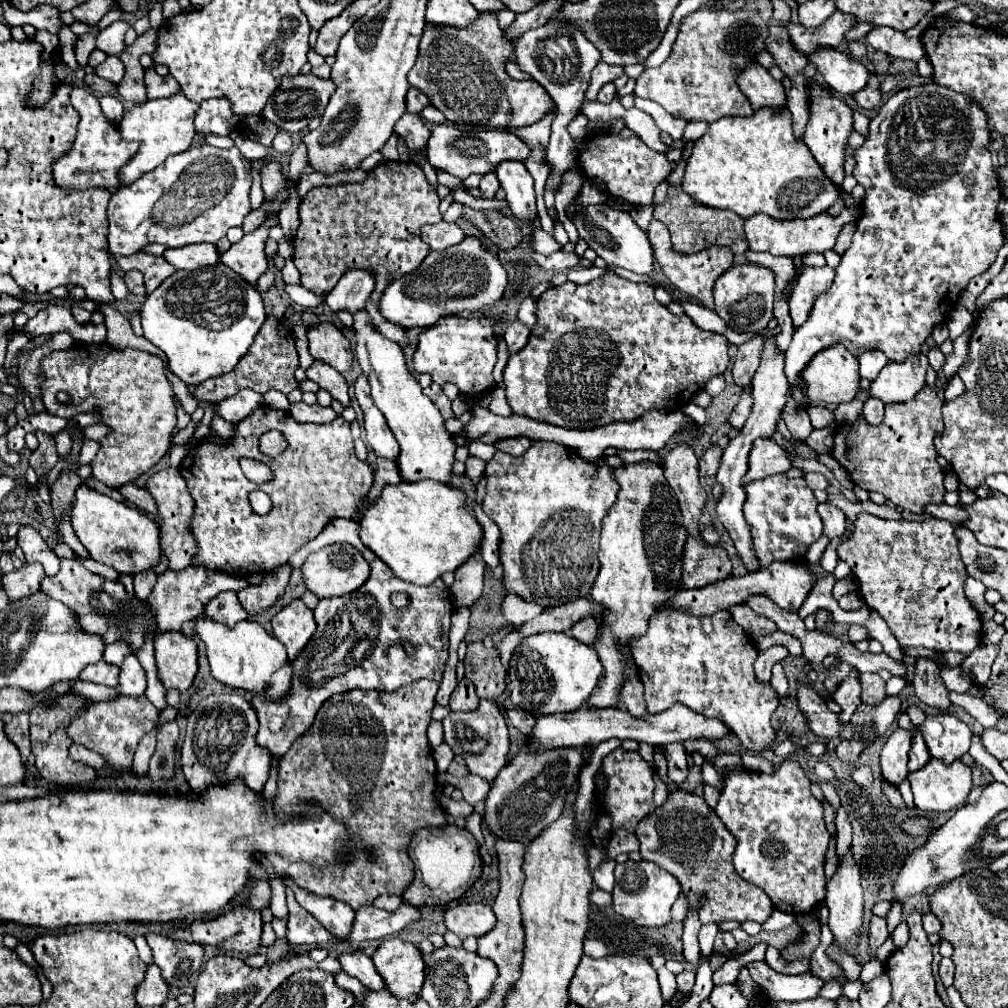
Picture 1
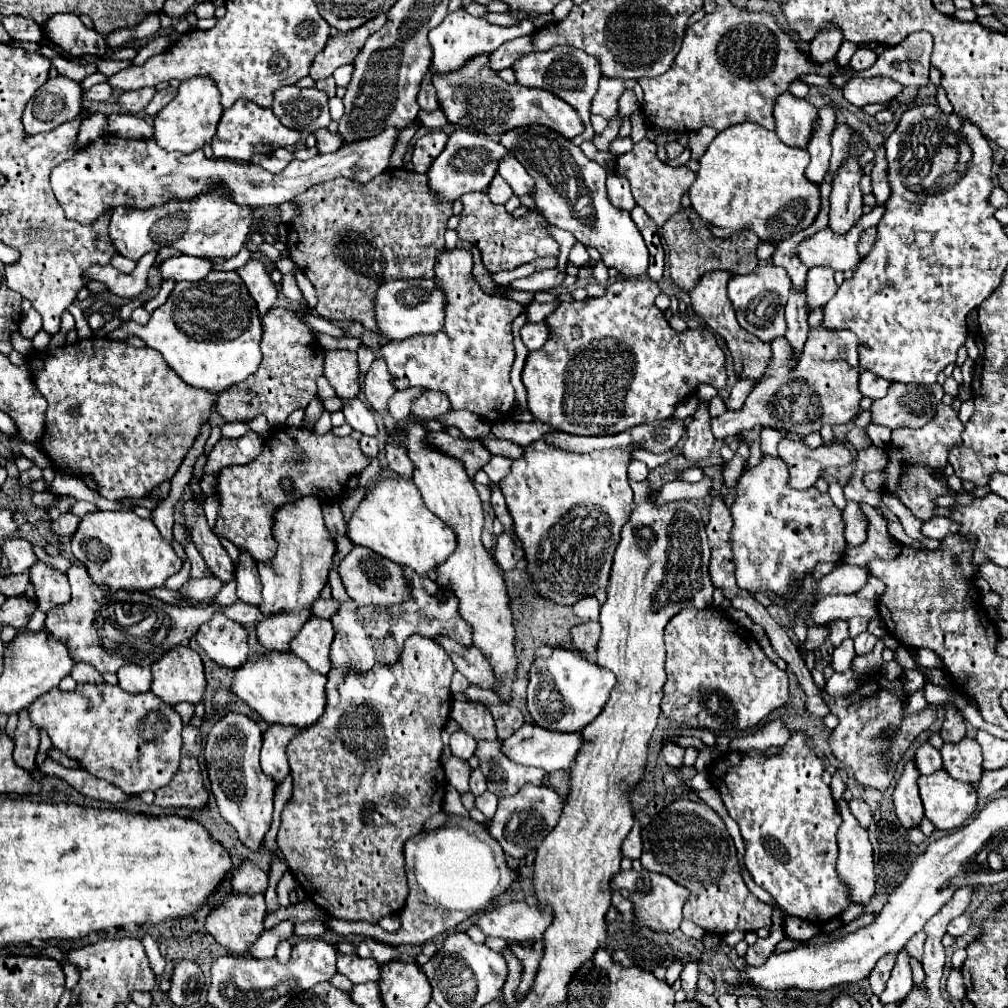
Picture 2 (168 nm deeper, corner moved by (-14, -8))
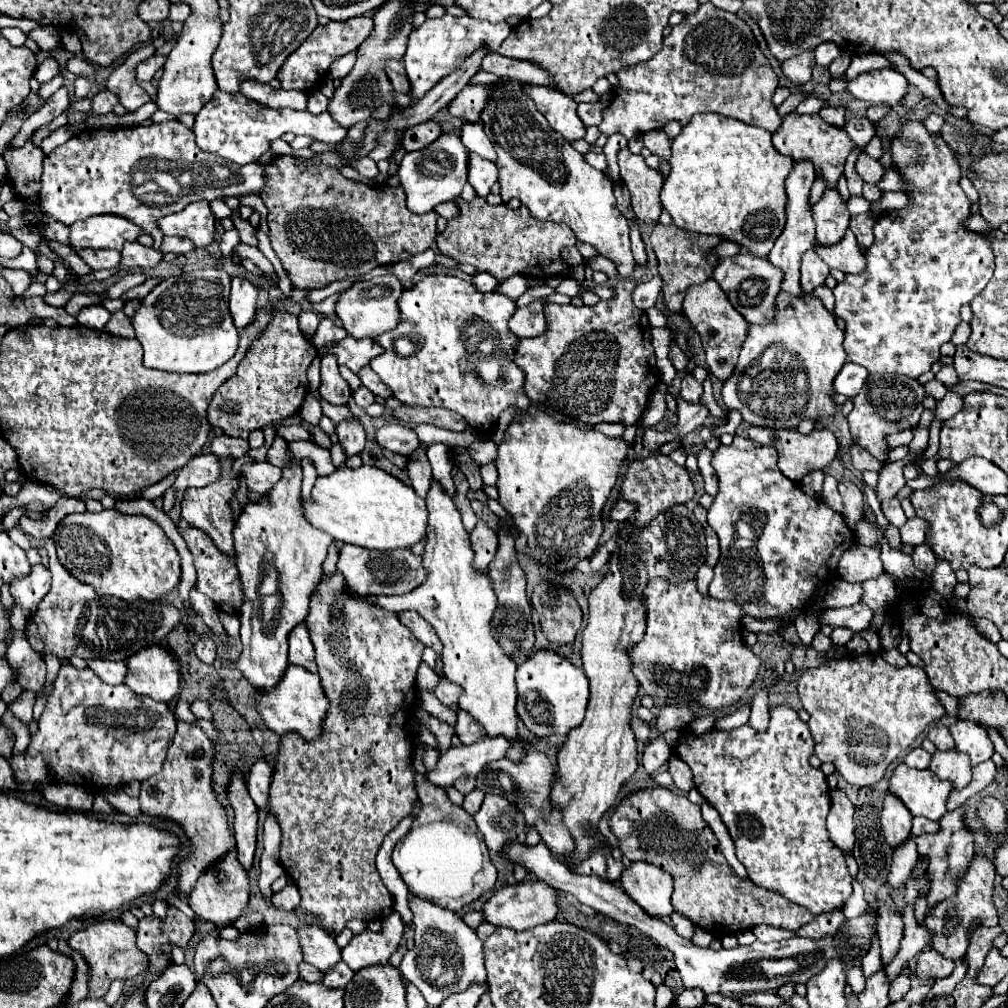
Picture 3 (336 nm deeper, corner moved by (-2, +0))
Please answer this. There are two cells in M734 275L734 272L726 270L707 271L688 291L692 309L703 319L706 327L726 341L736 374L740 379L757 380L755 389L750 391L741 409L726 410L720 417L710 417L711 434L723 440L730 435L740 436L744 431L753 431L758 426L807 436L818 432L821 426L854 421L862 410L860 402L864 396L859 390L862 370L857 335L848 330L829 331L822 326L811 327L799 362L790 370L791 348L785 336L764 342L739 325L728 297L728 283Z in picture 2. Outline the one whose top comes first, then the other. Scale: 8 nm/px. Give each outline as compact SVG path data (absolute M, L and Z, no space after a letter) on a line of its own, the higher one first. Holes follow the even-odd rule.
M713 270L699 278L695 287L688 291L692 309L703 319L706 327L719 334L726 341L726 345L733 356L735 372L740 379L762 379L764 372L771 363L772 348L770 342L761 341L756 335L752 335L744 329L736 318L736 311L728 297L728 283L736 275L732 271Z
M822 326L810 328L803 352L800 352L796 367L788 369L791 348L785 336L772 339L771 363L762 379L757 380L755 389L750 391L743 407L726 410L720 417L710 417L711 434L716 439L730 435L740 436L744 431L753 431L755 426L773 427L807 436L818 432L821 426L845 424L861 412L863 394L859 390L862 373L858 358L858 338L855 333L829 331Z

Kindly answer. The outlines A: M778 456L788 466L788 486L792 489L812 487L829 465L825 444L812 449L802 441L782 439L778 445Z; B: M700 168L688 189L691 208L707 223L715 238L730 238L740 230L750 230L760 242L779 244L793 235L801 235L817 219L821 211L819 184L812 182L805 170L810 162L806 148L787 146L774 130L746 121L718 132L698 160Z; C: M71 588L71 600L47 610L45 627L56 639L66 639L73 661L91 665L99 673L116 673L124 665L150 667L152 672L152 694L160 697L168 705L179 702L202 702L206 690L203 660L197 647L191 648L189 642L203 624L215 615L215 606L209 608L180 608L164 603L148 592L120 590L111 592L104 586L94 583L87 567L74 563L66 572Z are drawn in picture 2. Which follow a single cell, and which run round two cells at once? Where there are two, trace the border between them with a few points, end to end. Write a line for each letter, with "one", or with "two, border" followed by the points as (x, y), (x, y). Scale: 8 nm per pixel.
A: one
B: one
C: two, border (188, 646), (186, 644), (173, 646), (151, 667)

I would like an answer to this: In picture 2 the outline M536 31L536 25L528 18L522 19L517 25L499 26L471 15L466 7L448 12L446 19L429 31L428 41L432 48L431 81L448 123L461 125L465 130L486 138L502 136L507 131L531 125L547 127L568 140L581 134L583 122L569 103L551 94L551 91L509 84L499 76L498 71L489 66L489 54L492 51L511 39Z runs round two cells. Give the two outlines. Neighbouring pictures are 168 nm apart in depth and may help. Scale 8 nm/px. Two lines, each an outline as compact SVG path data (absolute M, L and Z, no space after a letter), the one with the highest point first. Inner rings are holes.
M459 7L453 12L448 12L446 19L443 19L439 26L433 27L428 33L428 41L432 48L432 62L430 72L436 74L448 74L466 66L471 58L479 54L491 54L503 43L510 42L532 32L536 32L536 25L530 19L522 19L521 23L512 26L499 26L479 16L471 15L466 7Z
M479 54L463 68L448 74L433 73L431 81L448 123L461 125L465 130L486 138L502 136L518 127L539 125L571 140L584 129L577 111L551 91L505 82L499 72L489 66L488 54Z

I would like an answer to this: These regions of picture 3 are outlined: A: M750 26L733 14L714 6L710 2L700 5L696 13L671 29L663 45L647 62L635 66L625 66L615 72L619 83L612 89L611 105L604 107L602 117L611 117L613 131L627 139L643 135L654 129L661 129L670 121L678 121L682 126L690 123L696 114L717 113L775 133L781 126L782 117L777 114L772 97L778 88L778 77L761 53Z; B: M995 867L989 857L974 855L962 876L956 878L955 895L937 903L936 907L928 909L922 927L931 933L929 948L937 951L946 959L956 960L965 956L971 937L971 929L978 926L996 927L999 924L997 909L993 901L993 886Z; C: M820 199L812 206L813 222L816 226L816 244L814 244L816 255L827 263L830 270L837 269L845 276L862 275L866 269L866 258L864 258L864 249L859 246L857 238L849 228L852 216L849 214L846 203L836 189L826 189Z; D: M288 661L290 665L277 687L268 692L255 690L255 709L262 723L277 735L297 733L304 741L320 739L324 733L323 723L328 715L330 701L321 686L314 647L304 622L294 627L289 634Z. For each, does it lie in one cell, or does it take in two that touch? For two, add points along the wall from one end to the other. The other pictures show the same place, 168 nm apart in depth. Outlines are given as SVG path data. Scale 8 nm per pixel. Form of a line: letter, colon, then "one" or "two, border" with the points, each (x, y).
A: one
B: one
C: two, border (848, 227), (838, 243), (825, 246), (816, 244)
D: two, border (290, 665), (302, 666), (307, 671), (317, 674)

